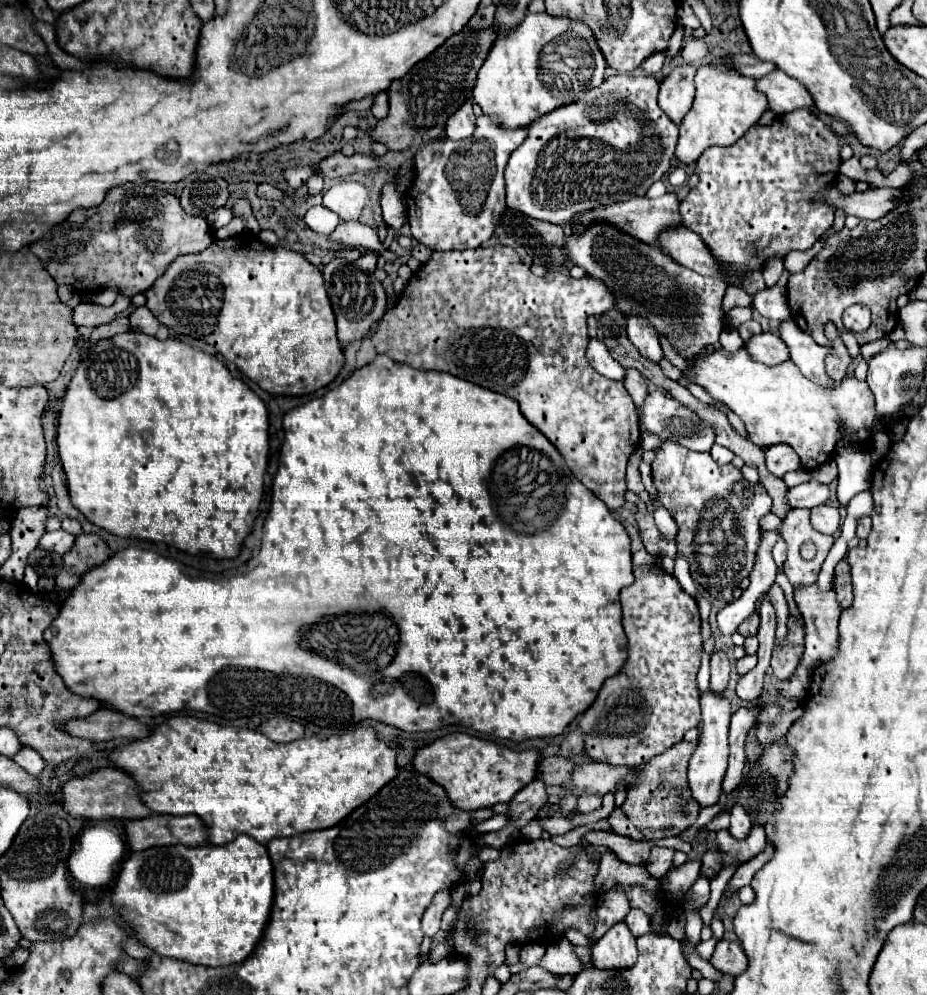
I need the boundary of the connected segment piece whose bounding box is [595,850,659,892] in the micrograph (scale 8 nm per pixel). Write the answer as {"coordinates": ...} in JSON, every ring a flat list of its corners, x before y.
{"coordinates":[[607,850,599,860,599,870,595,874,595,888,607,892,609,888,613,888,613,884,619,882,641,884,645,888,651,888,651,892,659,892,659,880,655,880,643,866,625,864]]}

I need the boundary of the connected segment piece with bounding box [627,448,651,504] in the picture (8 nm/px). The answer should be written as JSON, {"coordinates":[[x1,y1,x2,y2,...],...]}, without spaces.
{"coordinates":[[637,448,631,456,629,456,629,464,627,464,627,488,637,492,643,500,643,504,649,504,649,494,647,490,643,488,643,482,641,482,641,474,639,474,639,462,641,462,641,448]]}

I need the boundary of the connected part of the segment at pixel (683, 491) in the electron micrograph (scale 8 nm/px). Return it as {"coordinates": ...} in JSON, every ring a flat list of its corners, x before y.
{"coordinates":[[651,432,641,434,641,448,643,450,657,450,653,460,653,484,657,488,657,498,675,518,679,532,677,532,677,550,689,560,693,580,703,586,711,596,719,596,725,602,733,600,733,590,739,586,743,578,749,576,755,564,755,552,761,542,761,528,759,520,771,512,771,496,767,494,763,484,751,484,743,478,741,470,733,464,717,464,709,452,693,452,677,442,661,440]]}

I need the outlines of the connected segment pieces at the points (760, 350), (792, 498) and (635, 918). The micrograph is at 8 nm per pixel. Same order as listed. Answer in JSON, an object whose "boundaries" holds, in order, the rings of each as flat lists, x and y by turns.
{"boundaries":[[[761,332,761,334,753,336,751,340,747,340,745,350,749,352,749,356,755,362,763,362,769,366,781,364,781,362,785,362,785,358,789,358,789,350,787,350,785,342,771,332]],[[813,478,805,484,789,488,785,496,785,504,789,508,815,508,825,504,829,498,829,486,815,482]],[[631,910,631,912,625,916,625,924,627,924,627,928,631,930,631,934,633,934,635,938,651,932,651,920,649,920,649,916,647,916,645,912,641,912,641,910]]]}

